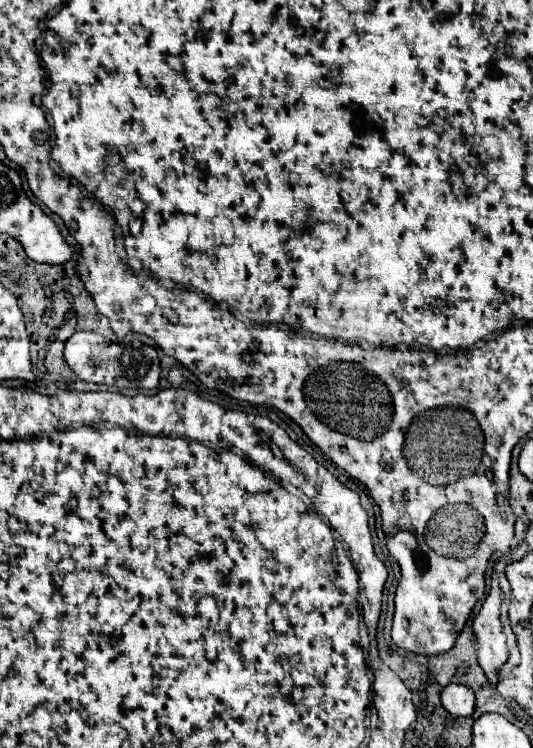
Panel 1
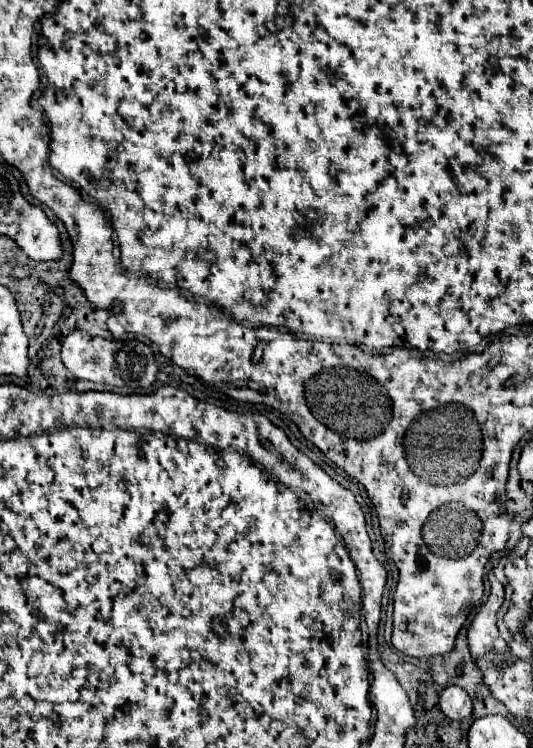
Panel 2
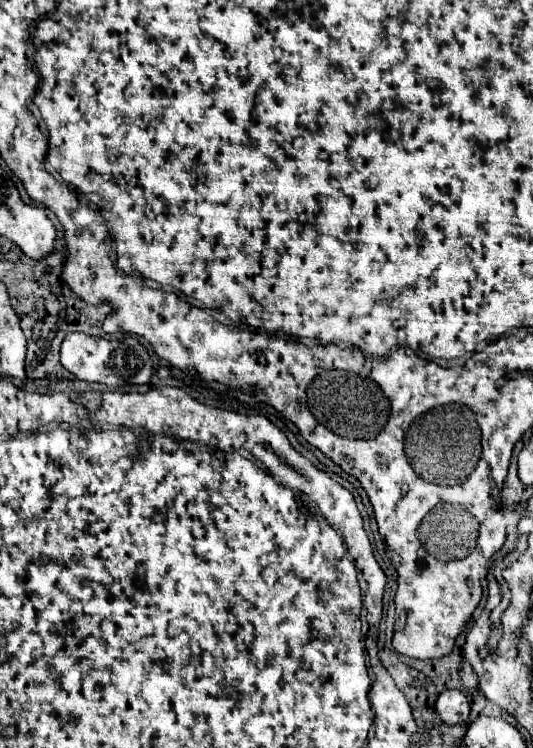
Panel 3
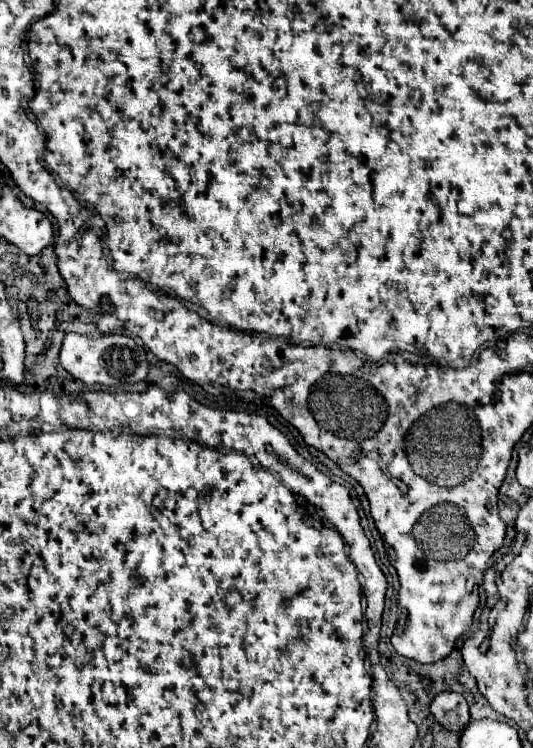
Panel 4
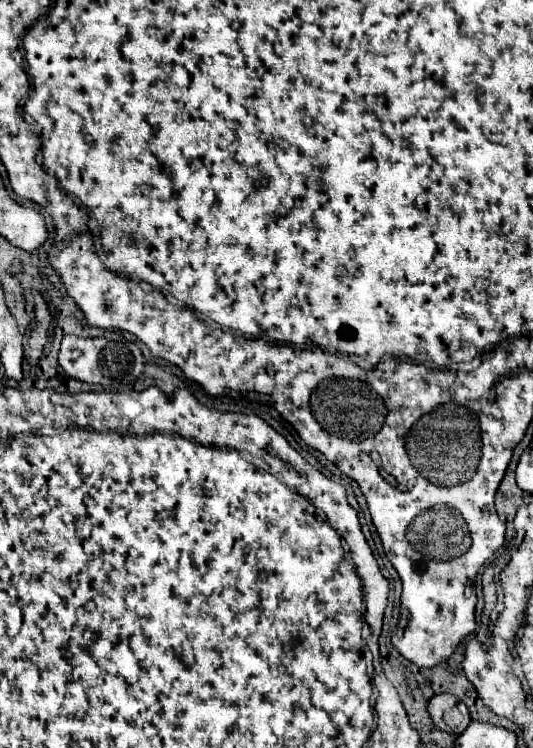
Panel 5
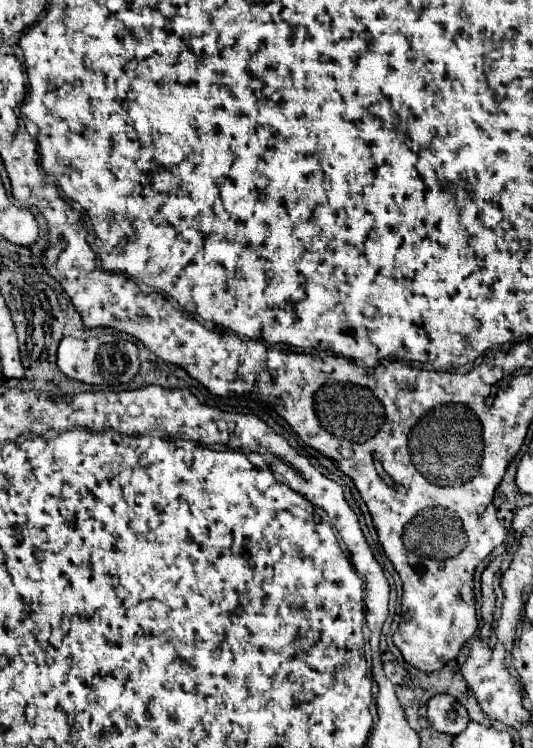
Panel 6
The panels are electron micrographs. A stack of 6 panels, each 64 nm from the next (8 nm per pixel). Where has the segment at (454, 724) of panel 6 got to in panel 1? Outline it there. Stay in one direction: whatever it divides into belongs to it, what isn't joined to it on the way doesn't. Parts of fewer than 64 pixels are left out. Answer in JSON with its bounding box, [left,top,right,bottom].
[442,684,474,716]

